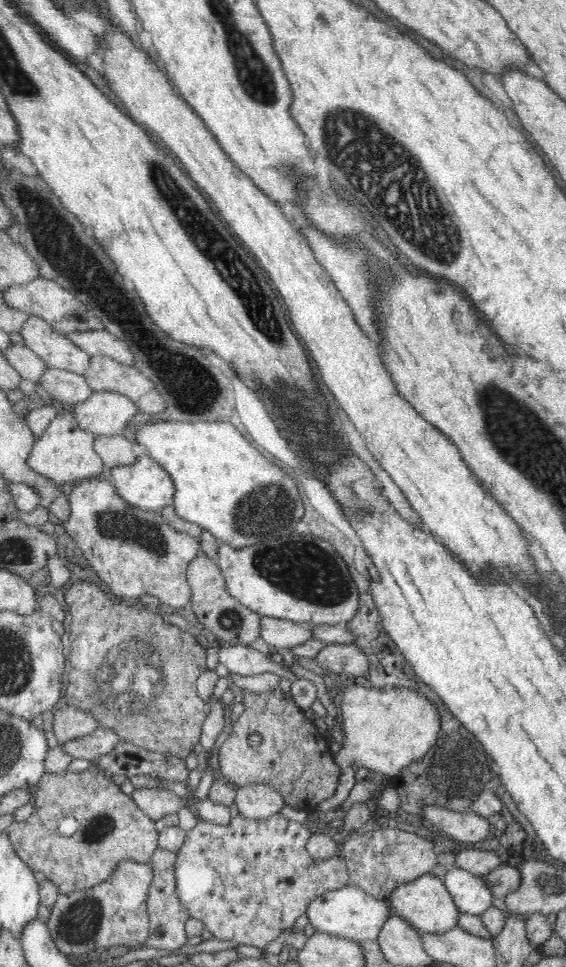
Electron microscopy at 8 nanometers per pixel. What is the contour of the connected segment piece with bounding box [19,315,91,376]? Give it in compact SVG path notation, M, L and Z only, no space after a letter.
M30 315L21 326L20 336L25 346L33 350L48 367L83 375L89 365L90 354L78 348L62 333L52 329L44 320Z

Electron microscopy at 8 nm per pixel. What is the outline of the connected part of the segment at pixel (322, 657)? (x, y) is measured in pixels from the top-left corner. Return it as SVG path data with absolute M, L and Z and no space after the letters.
M325 642L322 652L316 656L318 666L334 671L336 674L346 673L359 681L366 680L366 674L370 671L369 656L354 644L343 645Z

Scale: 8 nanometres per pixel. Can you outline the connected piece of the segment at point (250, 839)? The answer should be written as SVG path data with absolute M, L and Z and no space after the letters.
M280 814L270 815L265 819L253 820L243 818L242 816L234 816L226 826L198 820L196 826L187 831L185 841L176 852L175 885L177 900L188 909L189 918L200 921L205 926L205 930L212 932L214 939L232 940L239 944L264 948L267 944L276 940L282 930L291 928L296 919L304 914L308 903L313 898L316 898L317 895L321 895L323 892L329 890L338 890L340 887L351 883L346 863L338 859L338 856L327 859L316 859L307 851L306 843L311 833L304 823L296 822Z

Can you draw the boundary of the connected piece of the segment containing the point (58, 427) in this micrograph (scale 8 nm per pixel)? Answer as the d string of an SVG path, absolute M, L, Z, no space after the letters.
M62 407L62 411L45 427L44 434L35 440L25 464L37 473L37 476L49 481L49 484L64 485L98 478L102 472L102 459L93 449L93 434L77 425L72 410Z

